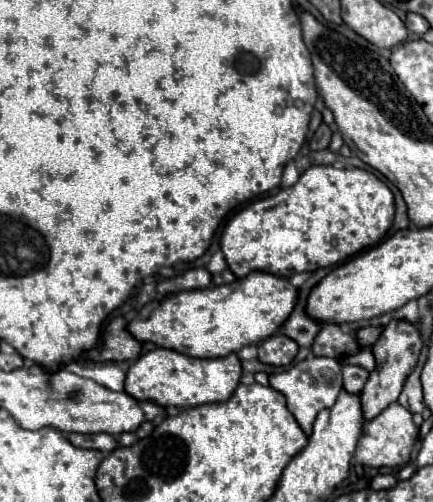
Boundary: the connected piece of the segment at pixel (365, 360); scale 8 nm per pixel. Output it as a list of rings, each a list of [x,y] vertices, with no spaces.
[[[360,350],[360,354],[348,358],[348,364],[360,364],[360,366],[366,366],[366,370],[372,372],[372,370],[374,370],[374,356],[372,356],[372,352],[368,352],[368,350]]]

